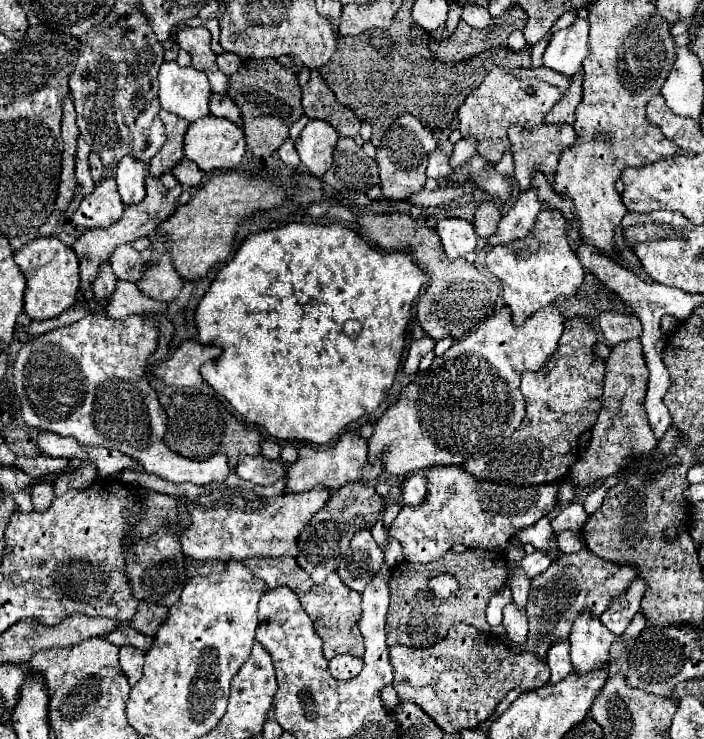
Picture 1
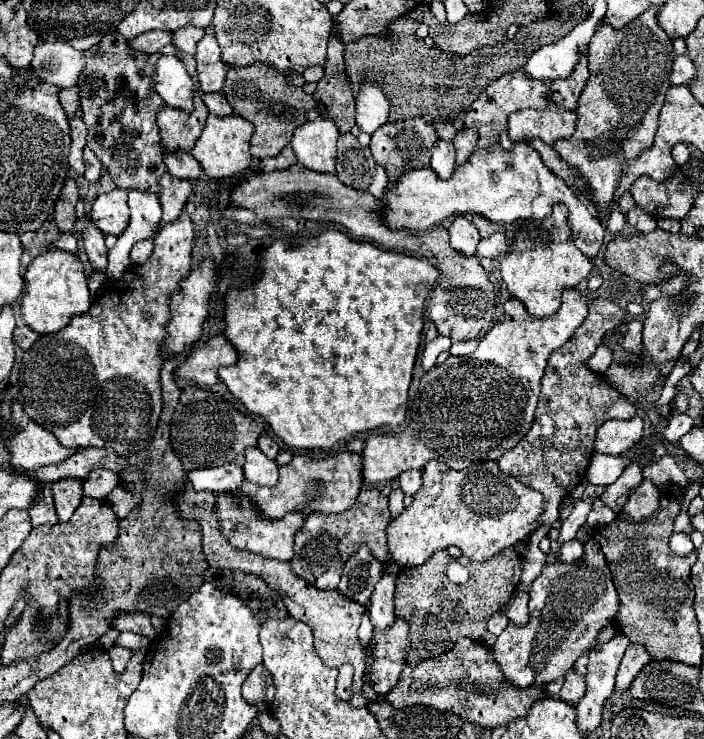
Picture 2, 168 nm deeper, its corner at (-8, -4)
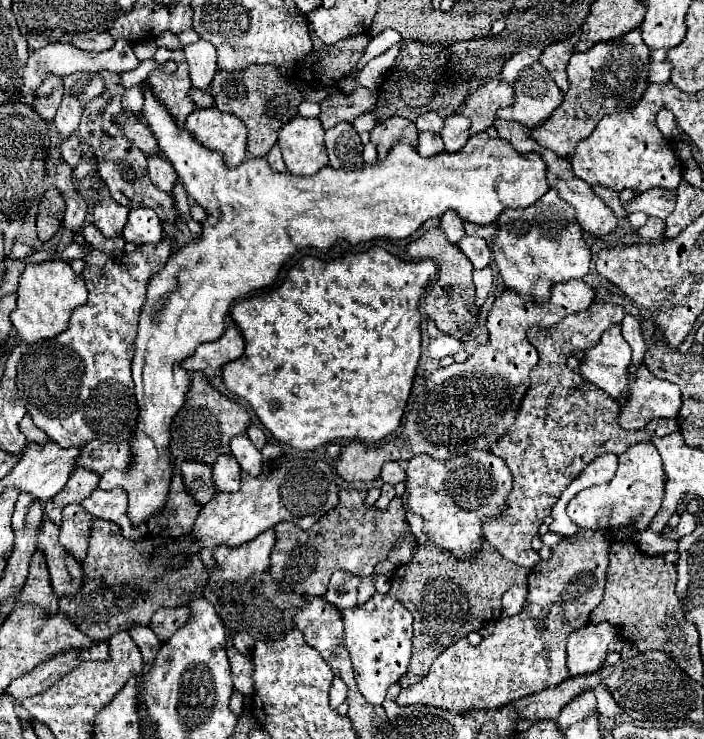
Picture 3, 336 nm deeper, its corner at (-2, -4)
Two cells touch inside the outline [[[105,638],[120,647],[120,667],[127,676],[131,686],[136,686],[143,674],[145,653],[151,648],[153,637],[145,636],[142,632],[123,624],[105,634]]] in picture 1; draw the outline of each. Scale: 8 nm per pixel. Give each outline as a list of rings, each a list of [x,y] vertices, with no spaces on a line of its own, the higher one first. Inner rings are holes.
[[[124,624],[118,627],[117,630],[105,634],[105,638],[119,647],[132,645],[145,653],[148,652],[148,649],[151,648],[153,643],[153,637],[145,636],[142,632]]]
[[[132,645],[120,647],[119,652],[120,667],[127,676],[131,686],[136,686],[143,674],[143,665],[145,662],[145,652],[138,650]]]

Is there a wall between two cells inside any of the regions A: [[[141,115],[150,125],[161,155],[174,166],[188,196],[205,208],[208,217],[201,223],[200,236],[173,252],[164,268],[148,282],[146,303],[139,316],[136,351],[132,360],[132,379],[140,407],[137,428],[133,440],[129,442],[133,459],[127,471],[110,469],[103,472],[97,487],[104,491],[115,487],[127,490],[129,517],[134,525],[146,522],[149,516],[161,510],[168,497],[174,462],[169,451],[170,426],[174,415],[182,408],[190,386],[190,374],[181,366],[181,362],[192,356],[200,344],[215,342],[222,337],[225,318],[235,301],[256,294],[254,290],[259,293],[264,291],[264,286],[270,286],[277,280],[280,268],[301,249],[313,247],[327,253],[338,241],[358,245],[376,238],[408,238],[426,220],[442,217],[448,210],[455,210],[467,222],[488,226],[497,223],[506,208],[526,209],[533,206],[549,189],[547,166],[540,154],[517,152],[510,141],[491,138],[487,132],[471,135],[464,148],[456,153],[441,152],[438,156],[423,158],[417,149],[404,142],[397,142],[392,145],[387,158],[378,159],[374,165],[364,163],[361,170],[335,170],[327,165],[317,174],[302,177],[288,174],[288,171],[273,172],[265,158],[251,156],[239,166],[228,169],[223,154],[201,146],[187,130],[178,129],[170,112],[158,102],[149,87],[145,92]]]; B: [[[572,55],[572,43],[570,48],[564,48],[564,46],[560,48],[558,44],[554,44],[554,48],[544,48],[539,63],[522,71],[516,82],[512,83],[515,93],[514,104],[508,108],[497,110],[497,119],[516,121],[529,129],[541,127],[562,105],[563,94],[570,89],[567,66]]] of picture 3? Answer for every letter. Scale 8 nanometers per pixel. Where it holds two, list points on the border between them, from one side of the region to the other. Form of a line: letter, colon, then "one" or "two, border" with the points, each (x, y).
A: one
B: two, border (539, 62), (552, 79), (562, 95)

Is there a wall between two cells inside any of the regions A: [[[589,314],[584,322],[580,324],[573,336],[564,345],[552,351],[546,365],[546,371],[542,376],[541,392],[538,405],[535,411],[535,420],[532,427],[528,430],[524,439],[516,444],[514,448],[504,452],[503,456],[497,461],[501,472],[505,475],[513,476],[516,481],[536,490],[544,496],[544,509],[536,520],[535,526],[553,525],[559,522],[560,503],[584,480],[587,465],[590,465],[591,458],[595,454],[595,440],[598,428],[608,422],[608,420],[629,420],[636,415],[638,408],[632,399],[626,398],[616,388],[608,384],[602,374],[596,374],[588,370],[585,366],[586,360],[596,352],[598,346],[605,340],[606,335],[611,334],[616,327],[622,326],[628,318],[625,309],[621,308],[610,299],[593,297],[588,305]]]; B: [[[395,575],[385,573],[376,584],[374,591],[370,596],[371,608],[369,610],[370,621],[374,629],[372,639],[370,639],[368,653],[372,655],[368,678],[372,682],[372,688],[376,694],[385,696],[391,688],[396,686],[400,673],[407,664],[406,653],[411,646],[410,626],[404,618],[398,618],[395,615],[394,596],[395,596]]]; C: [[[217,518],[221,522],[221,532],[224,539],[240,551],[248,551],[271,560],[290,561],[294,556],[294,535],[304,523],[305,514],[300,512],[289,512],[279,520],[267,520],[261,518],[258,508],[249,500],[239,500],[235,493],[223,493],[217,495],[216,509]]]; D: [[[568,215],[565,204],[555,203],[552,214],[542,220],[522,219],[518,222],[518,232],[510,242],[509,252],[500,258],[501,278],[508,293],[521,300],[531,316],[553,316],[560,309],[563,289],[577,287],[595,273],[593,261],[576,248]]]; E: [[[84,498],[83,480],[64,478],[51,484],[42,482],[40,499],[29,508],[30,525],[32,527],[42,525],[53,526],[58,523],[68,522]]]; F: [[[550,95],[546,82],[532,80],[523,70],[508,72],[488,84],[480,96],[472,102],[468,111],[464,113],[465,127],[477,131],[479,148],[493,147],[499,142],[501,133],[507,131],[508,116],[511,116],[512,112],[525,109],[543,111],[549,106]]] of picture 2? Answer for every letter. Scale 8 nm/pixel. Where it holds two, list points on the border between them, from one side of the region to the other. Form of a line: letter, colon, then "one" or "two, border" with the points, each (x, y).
A: one
B: two, border (397, 617), (385, 629), (374, 629)
C: one
D: one
E: two, border (50, 484), (55, 514), (59, 522)
F: one

